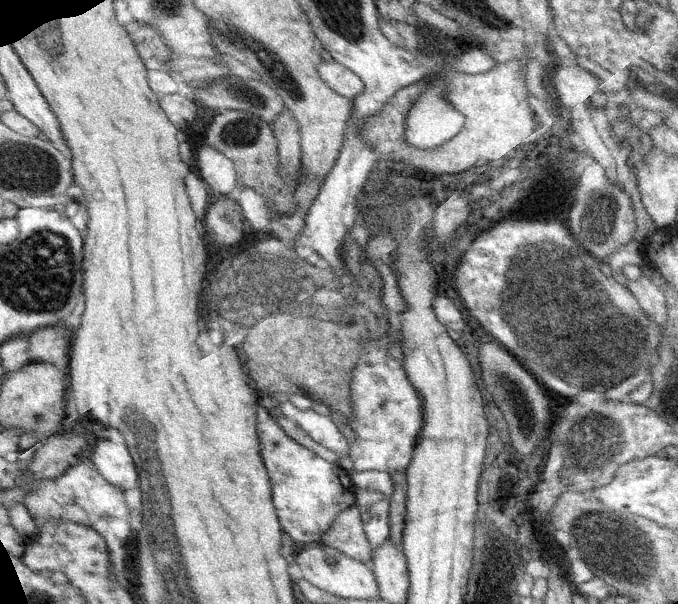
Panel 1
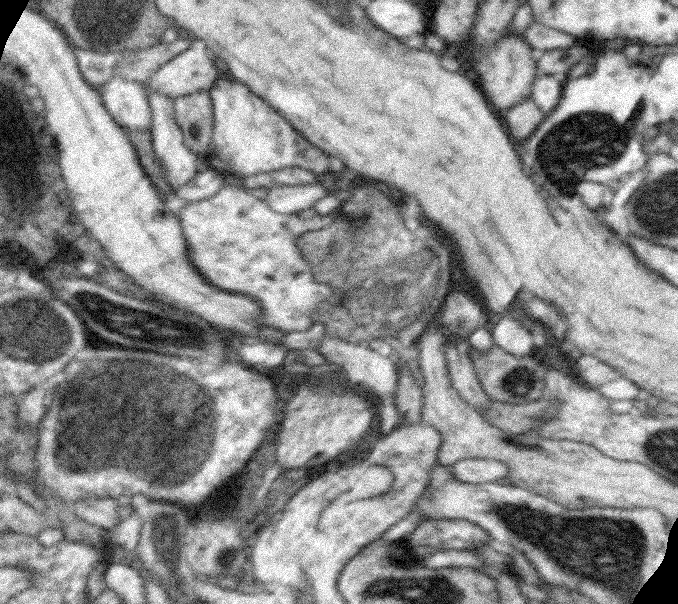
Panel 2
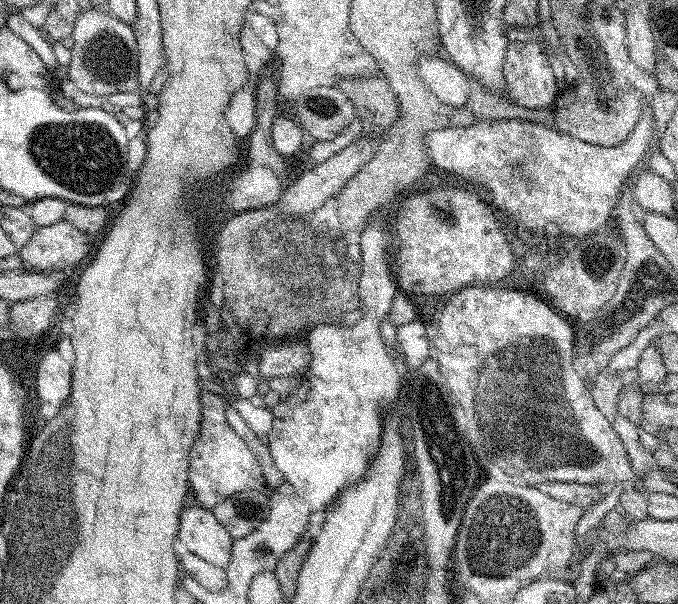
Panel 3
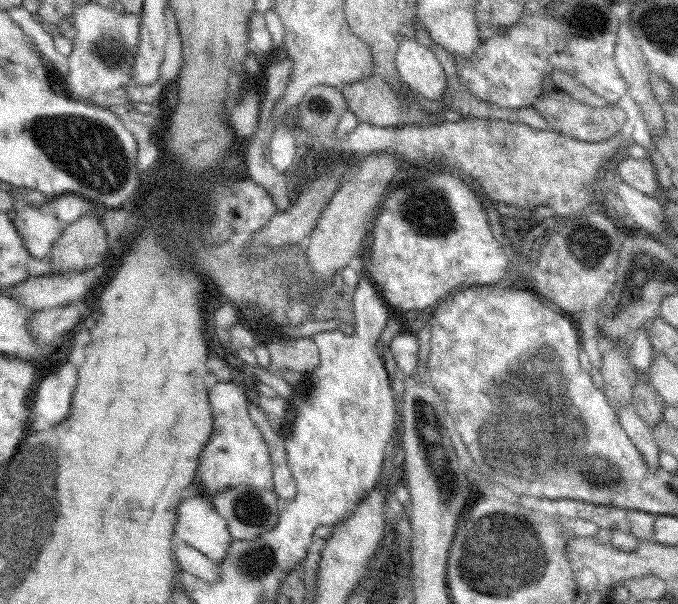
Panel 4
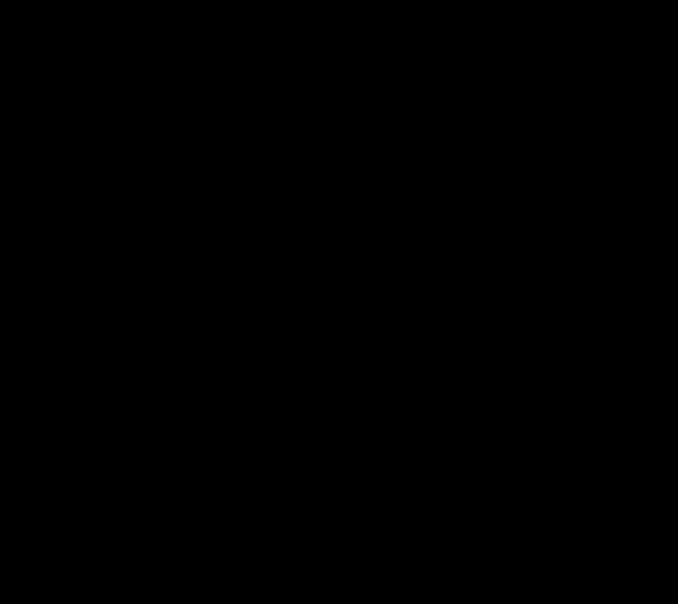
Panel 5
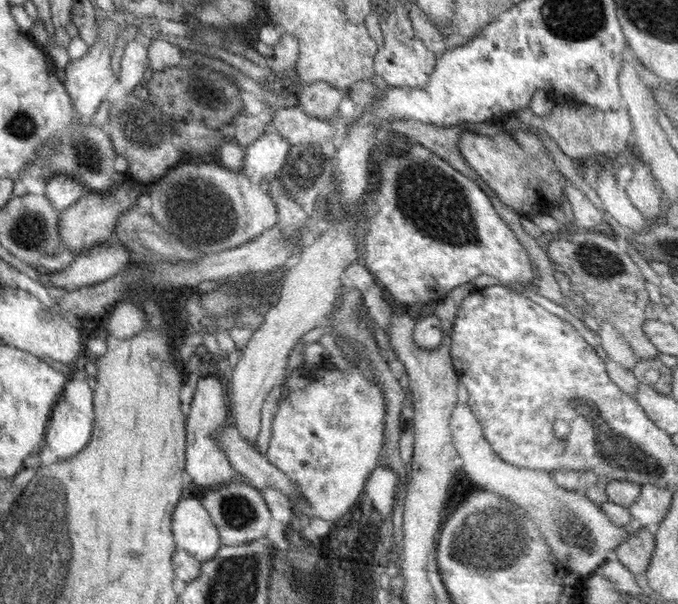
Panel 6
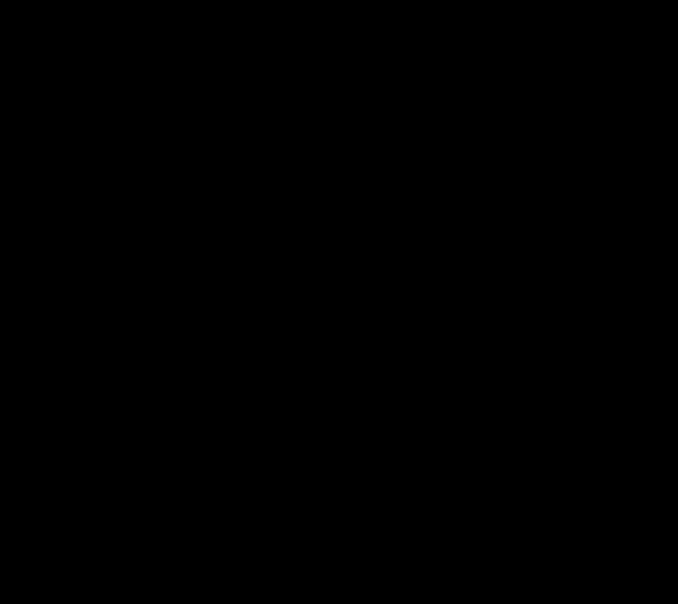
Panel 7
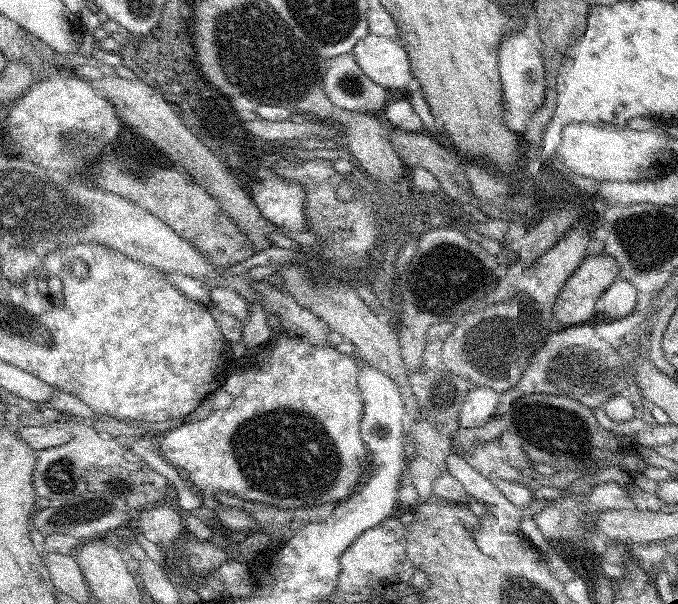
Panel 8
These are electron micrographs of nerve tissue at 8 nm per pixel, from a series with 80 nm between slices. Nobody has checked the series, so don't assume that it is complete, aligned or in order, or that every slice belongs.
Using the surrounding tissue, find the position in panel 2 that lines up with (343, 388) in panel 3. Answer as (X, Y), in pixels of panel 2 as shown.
(274, 288)

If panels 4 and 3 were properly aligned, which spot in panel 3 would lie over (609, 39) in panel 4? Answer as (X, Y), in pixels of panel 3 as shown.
(623, 33)

